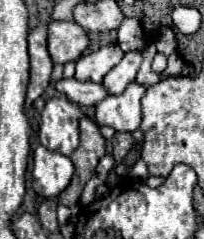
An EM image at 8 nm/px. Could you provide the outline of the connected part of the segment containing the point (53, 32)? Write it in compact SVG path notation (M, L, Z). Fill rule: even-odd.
M49 22L49 54L53 62L77 62L87 48L87 30L83 30L77 22Z

